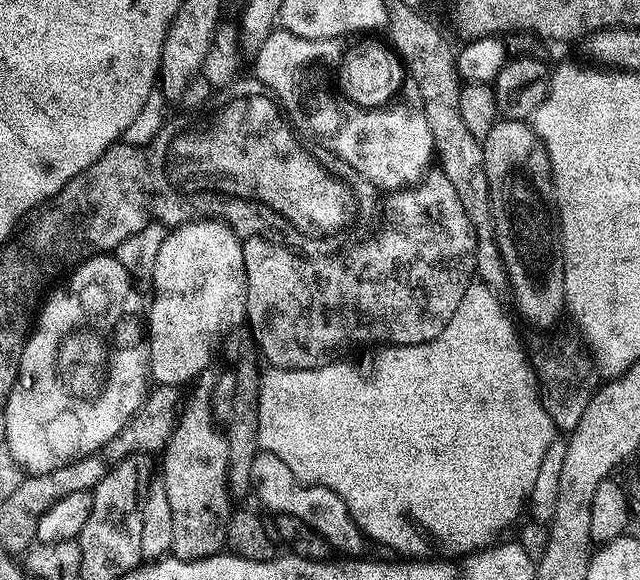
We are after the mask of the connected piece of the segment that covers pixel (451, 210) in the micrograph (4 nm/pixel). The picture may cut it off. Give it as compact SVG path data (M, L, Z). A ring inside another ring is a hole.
M441 171L430 172L418 185L395 191L386 199L389 210L389 224L384 234L370 239L365 246L350 248L340 252L340 257L331 257L328 261L301 261L293 257L285 248L266 241L267 237L260 235L248 237L243 241L243 258L245 259L245 275L247 276L247 316L246 324L251 324L250 336L255 336L259 344L258 352L268 366L277 369L317 369L320 365L330 365L332 360L340 356L339 349L346 345L355 345L358 341L379 341L375 343L390 343L392 345L416 345L437 339L441 331L445 331L445 323L453 319L457 307L461 307L461 295L465 295L468 285L476 276L475 271L475 234L471 232L469 215L465 215L465 207L461 207L461 199L457 199L457 191L453 191L453 183L445 179Z

